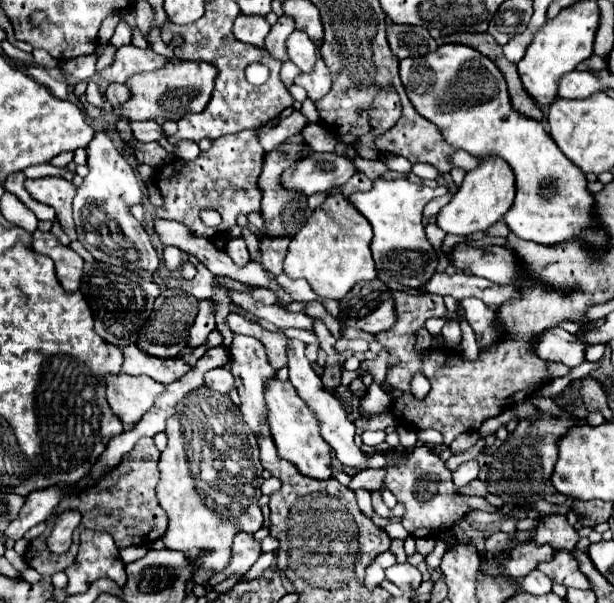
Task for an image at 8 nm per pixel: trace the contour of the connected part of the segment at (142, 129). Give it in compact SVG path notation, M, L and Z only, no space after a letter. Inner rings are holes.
M131 122L131 128L139 142L157 142L163 138L163 128L157 122Z

